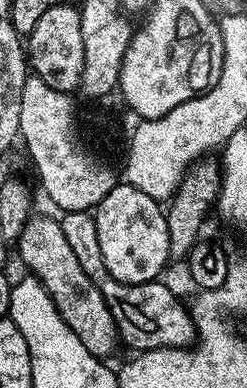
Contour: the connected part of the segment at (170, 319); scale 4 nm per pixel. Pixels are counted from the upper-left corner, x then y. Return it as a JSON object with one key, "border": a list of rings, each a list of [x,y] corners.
{"border":[[[92,211],[87,212],[67,212],[60,217],[61,229],[63,235],[67,237],[67,243],[71,245],[71,250],[75,258],[79,258],[79,266],[87,270],[87,274],[95,282],[95,286],[103,294],[107,306],[113,315],[113,321],[117,327],[117,335],[120,343],[125,344],[137,352],[149,352],[152,348],[183,348],[192,345],[195,340],[195,329],[193,326],[193,317],[190,309],[185,308],[177,301],[177,296],[162,282],[152,284],[124,284],[119,282],[107,270],[103,258],[99,254],[99,234],[97,233],[97,217]]]}

